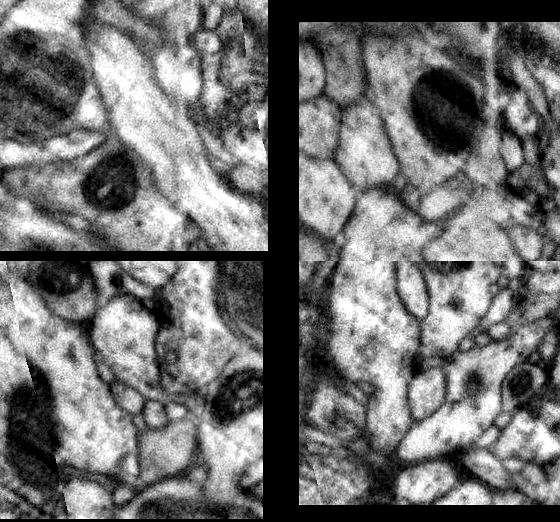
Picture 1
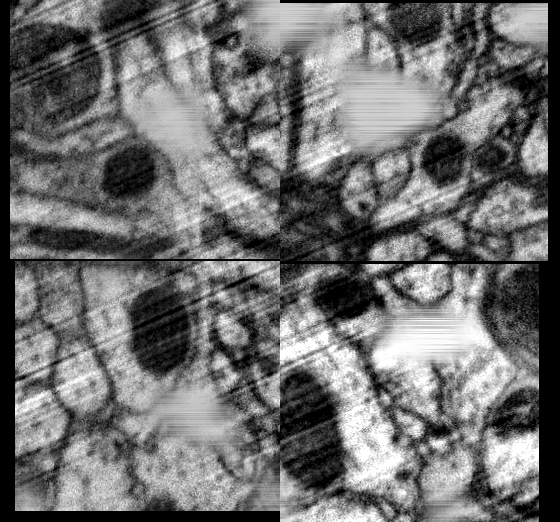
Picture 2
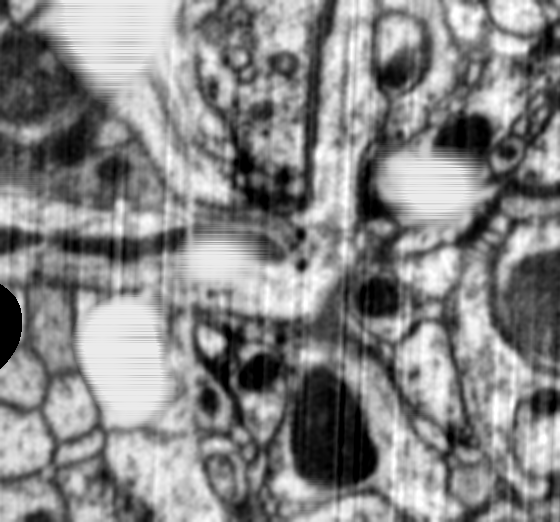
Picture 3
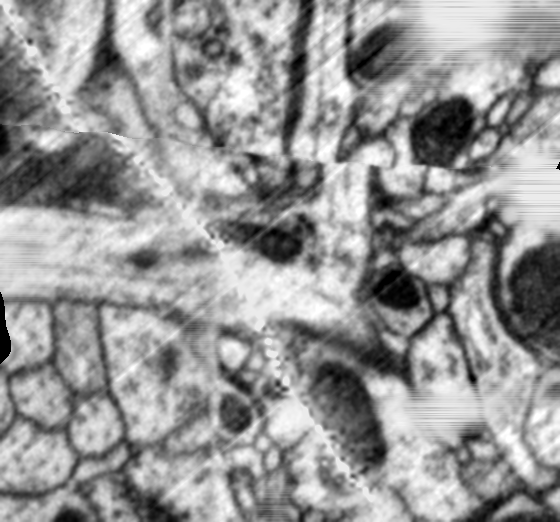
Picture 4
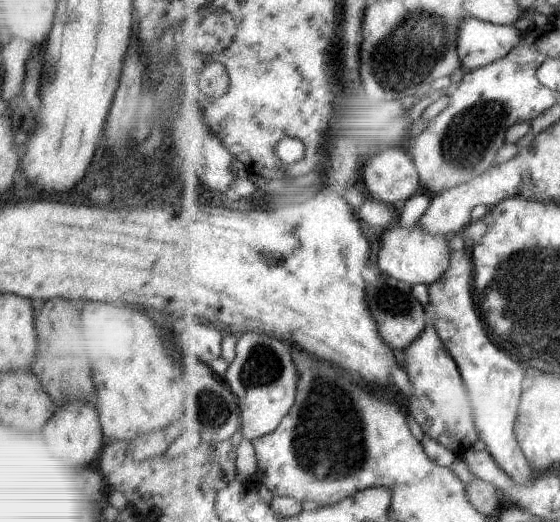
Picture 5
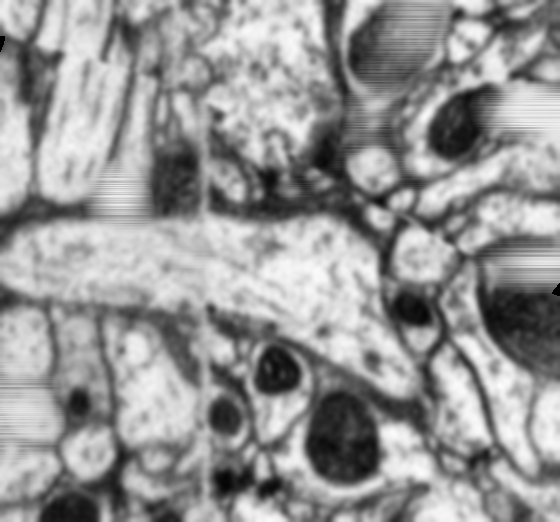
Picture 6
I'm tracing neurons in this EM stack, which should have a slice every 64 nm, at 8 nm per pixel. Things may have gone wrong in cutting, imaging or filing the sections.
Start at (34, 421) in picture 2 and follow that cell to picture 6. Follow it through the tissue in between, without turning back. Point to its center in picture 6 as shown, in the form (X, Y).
(12, 473)

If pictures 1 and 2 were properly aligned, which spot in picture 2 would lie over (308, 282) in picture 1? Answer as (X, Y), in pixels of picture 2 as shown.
(280, 55)

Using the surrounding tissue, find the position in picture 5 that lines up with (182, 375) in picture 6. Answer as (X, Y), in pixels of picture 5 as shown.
(167, 369)

